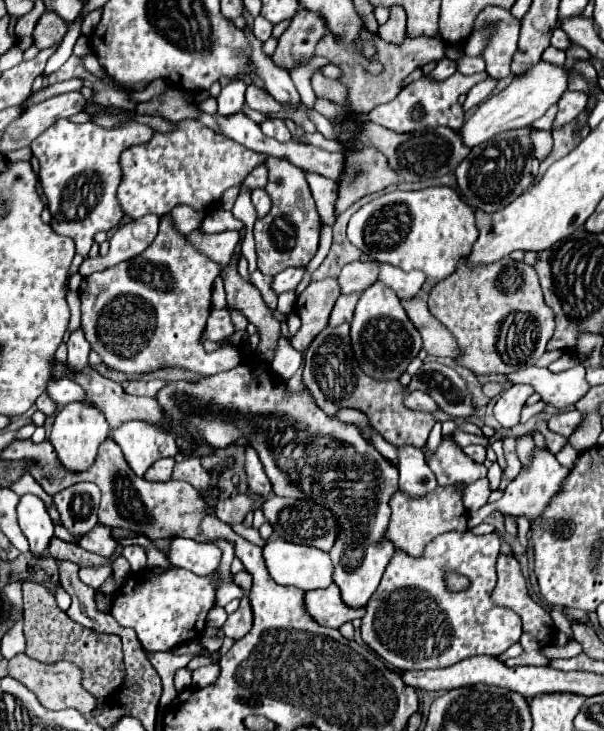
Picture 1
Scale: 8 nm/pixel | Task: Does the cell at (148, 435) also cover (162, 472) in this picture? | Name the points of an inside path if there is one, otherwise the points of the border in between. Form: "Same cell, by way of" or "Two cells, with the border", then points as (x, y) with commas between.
Two cells, with the border (144, 477), (144, 475), (147, 473), (147, 470), (152, 465), (154, 465), (154, 463), (157, 460), (166, 457), (174, 457)

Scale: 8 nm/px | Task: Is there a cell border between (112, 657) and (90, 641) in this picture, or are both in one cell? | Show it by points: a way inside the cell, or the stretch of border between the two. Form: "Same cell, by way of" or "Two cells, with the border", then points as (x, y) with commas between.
Same cell, by way of (94, 658)

